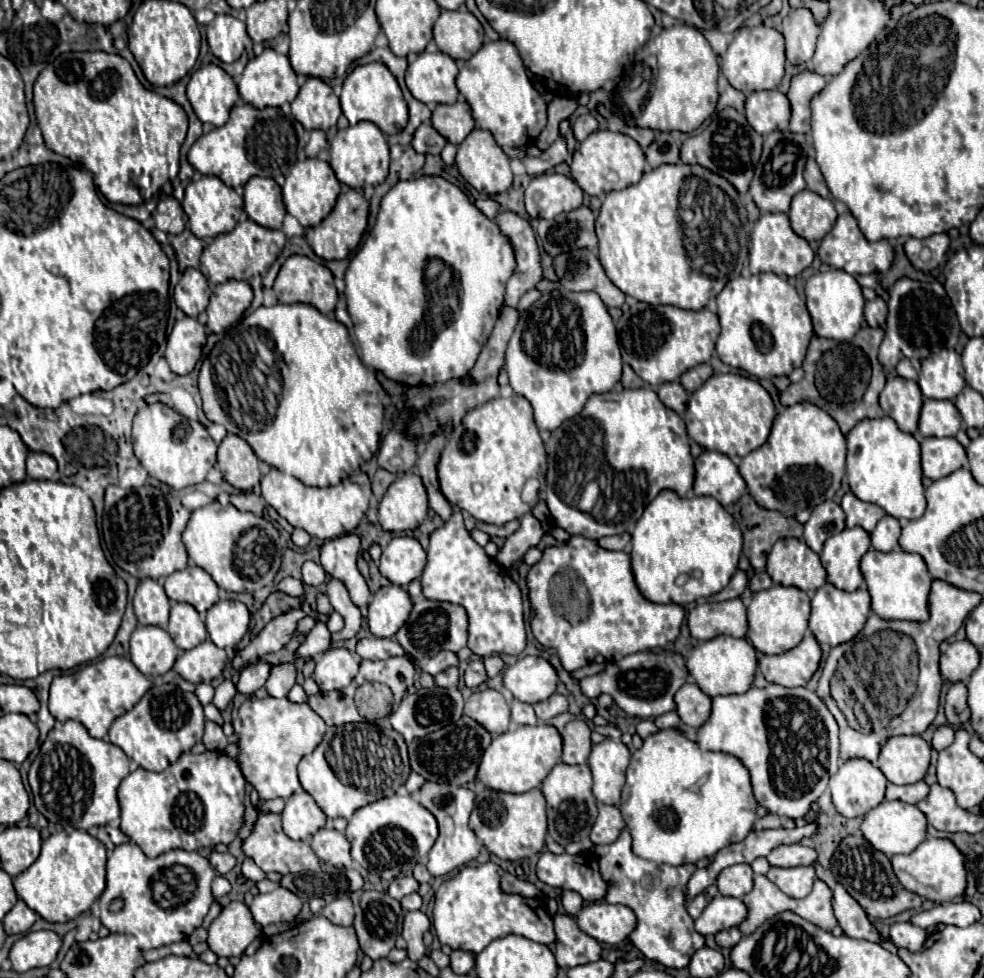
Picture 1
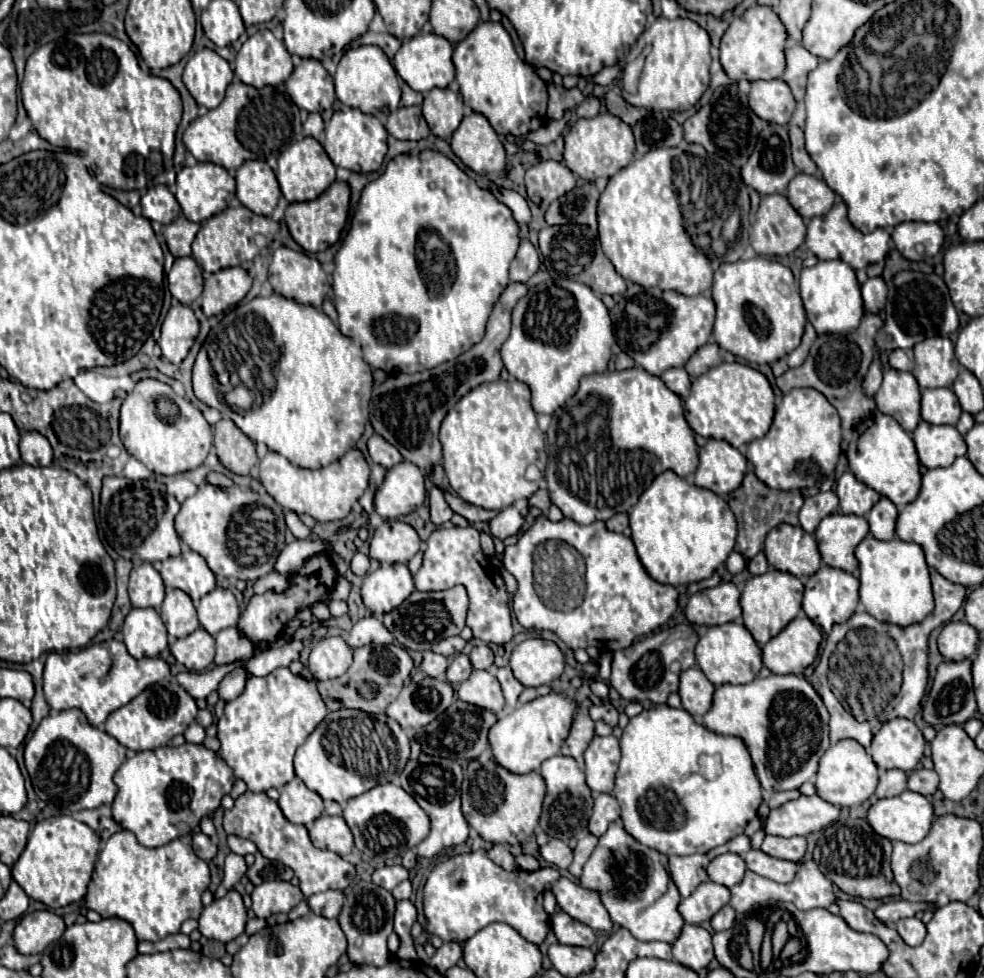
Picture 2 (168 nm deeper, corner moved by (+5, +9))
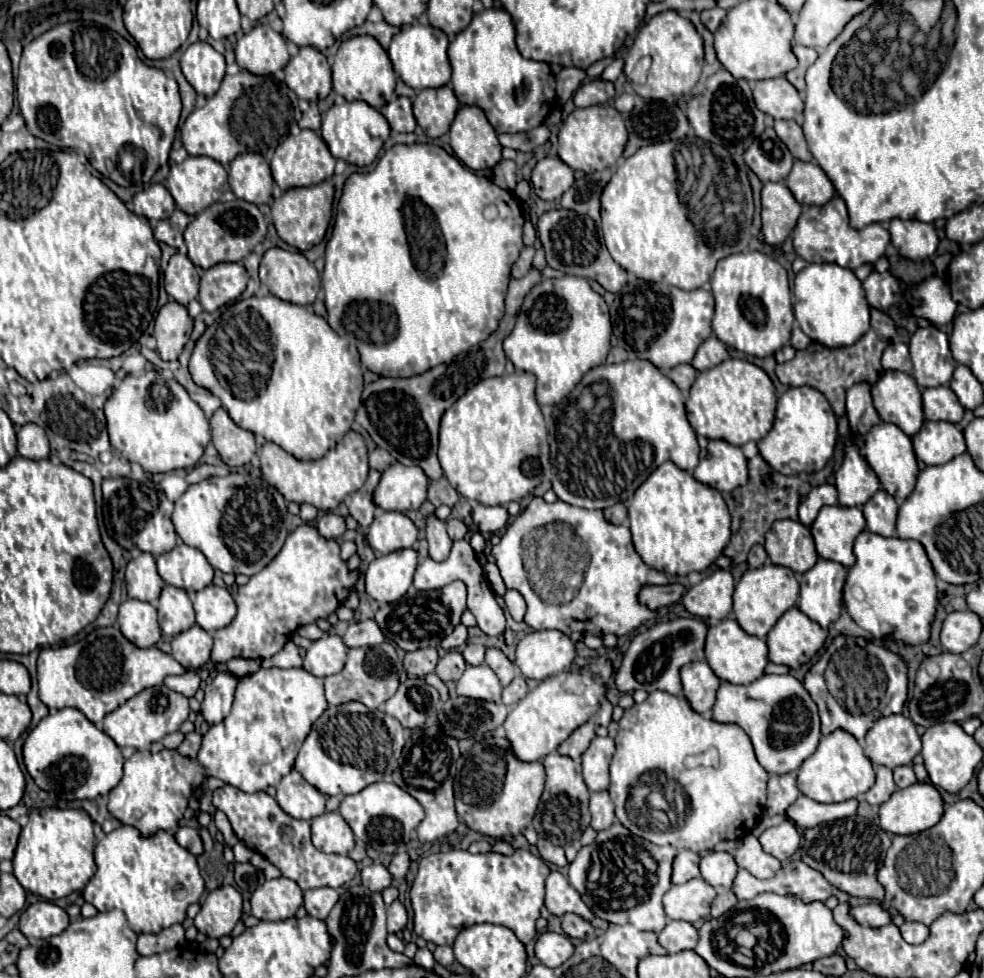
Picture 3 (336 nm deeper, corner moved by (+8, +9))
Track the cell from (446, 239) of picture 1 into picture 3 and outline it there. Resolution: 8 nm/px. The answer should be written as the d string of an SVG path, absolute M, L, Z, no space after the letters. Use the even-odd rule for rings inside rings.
M396 144L388 148L374 170L364 174L354 172L344 182L344 190L336 208L332 236L326 244L326 266L322 272L322 290L326 296L324 304L328 312L328 324L336 330L336 334L340 334L344 340L358 348L362 364L378 376L410 378L416 374L424 374L424 370L430 370L432 366L452 362L460 352L466 352L470 346L484 342L484 338L488 338L498 328L498 322L504 316L504 298L510 282L510 268L516 262L520 250L524 248L522 226L522 204L508 190L496 186L490 178L474 174L470 168L458 162L458 158L450 156L444 148L436 144Z

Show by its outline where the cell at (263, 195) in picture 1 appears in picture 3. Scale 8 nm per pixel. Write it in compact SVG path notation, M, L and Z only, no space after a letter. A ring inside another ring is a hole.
M238 154L228 172L228 182L236 198L254 202L254 204L270 204L272 202L272 174L270 164L260 154Z

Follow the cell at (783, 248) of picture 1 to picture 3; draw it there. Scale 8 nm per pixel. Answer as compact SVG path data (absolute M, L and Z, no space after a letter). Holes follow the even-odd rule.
M766 182L762 188L762 230L760 240L780 246L796 226L802 206L784 182Z

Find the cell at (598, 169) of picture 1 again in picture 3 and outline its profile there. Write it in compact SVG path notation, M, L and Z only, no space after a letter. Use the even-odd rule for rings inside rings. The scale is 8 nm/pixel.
M612 104L604 106L586 106L586 108L576 108L566 122L562 124L558 132L558 156L572 168L572 170L582 170L586 174L594 170L604 170L610 168L618 162L622 156L624 144L628 140L624 122L620 112Z

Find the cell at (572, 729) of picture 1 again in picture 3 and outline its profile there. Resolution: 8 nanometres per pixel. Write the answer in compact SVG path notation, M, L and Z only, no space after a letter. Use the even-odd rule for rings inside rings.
M588 720L584 726L576 728L568 740L564 740L560 746L558 746L558 752L564 754L564 756L570 756L574 762L580 762L580 756L582 752L590 746L592 738L596 736L596 726L592 720Z

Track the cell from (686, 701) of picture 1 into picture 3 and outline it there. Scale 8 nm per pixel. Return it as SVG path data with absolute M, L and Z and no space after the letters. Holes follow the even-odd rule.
M692 662L680 670L680 676L684 686L684 696L688 698L690 706L696 712L708 716L716 700L720 678L714 674L708 662Z

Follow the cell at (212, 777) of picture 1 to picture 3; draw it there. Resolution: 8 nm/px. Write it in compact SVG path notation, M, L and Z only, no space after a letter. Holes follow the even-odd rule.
M164 748L158 754L150 750L134 752L124 764L124 776L108 794L108 810L122 824L134 826L142 836L152 836L156 830L176 830L178 820L188 808L192 790L204 782L204 768L198 760L180 756L176 750Z

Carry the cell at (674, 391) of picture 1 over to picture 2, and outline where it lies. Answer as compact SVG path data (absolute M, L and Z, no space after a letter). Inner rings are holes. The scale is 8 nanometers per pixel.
M675 368L675 370L665 370L661 374L661 380L665 382L665 386L675 392L677 396L685 398L689 394L689 386L691 386L691 380L689 380L689 374L683 370L683 368Z

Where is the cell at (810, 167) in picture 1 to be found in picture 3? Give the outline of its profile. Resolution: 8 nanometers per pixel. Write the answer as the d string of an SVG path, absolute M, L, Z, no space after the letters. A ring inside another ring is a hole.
M776 120L774 122L774 130L776 134L782 138L782 142L788 146L788 150L792 152L794 158L804 160L804 162L812 162L812 154L806 146L804 134L802 134L802 126L798 126L794 120Z

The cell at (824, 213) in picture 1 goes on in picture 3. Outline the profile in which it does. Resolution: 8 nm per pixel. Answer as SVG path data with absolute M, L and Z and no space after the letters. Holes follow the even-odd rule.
M794 160L792 172L786 178L786 186L792 190L800 204L822 206L834 196L834 186L826 172L816 162Z

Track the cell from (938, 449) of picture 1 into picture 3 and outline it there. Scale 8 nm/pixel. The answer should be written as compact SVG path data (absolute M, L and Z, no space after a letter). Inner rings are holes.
M926 420L920 432L912 438L916 458L924 464L946 464L954 456L966 452L964 434L956 424Z

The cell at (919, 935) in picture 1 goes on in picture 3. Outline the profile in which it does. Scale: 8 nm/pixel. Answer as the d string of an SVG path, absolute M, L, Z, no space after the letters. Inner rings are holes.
M904 922L900 926L900 932L908 944L922 944L930 934L928 926L924 926L922 922Z

